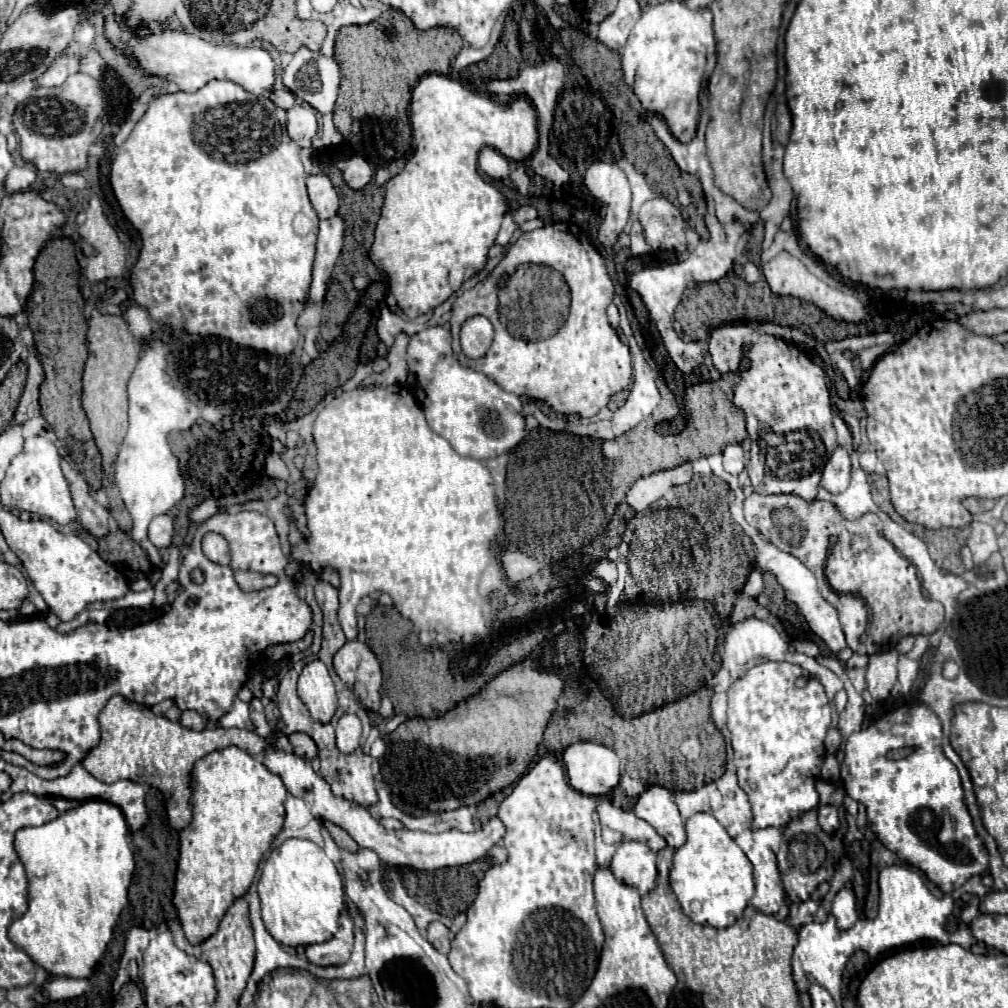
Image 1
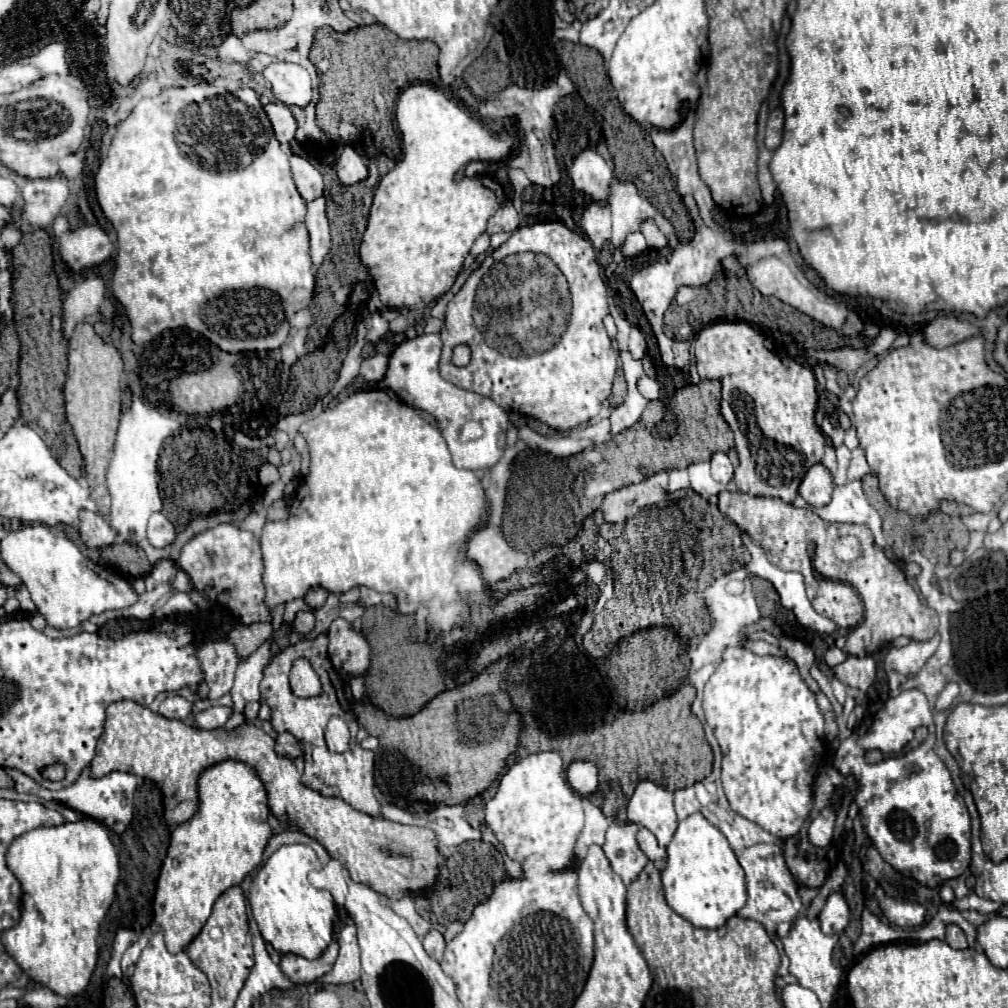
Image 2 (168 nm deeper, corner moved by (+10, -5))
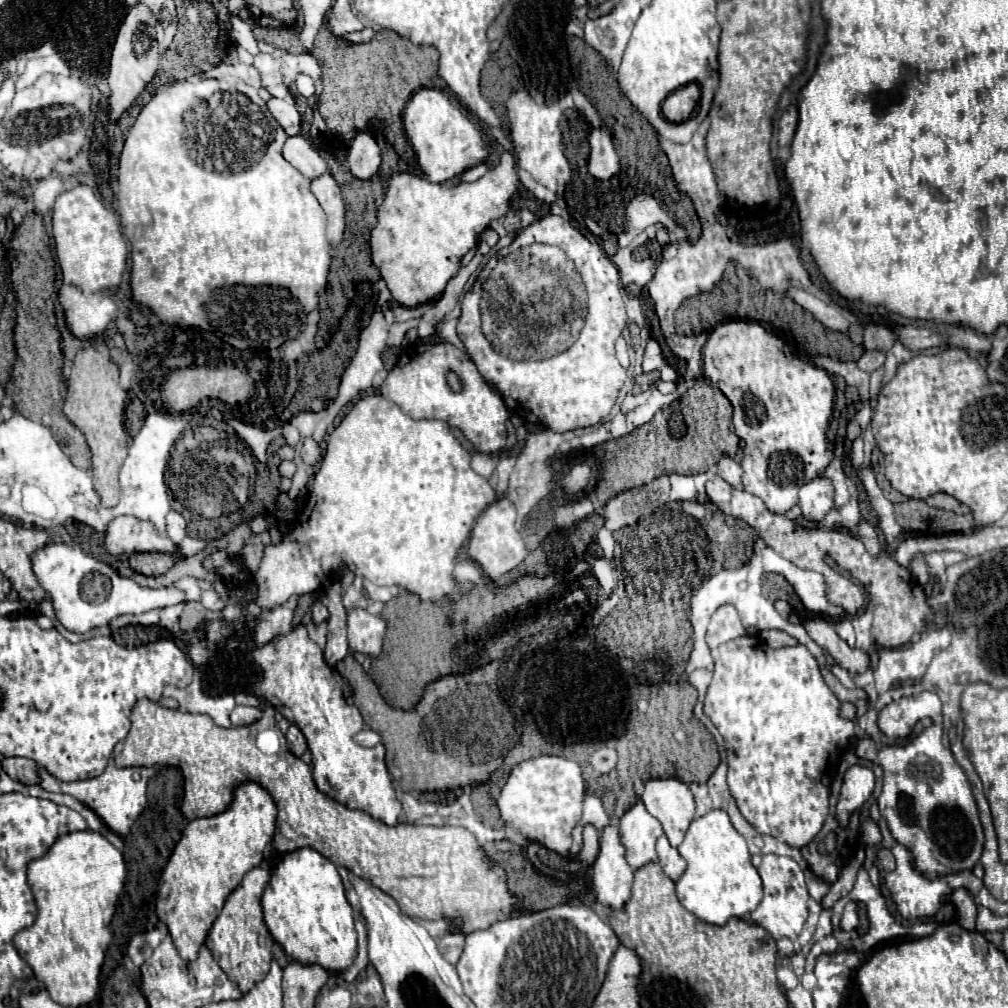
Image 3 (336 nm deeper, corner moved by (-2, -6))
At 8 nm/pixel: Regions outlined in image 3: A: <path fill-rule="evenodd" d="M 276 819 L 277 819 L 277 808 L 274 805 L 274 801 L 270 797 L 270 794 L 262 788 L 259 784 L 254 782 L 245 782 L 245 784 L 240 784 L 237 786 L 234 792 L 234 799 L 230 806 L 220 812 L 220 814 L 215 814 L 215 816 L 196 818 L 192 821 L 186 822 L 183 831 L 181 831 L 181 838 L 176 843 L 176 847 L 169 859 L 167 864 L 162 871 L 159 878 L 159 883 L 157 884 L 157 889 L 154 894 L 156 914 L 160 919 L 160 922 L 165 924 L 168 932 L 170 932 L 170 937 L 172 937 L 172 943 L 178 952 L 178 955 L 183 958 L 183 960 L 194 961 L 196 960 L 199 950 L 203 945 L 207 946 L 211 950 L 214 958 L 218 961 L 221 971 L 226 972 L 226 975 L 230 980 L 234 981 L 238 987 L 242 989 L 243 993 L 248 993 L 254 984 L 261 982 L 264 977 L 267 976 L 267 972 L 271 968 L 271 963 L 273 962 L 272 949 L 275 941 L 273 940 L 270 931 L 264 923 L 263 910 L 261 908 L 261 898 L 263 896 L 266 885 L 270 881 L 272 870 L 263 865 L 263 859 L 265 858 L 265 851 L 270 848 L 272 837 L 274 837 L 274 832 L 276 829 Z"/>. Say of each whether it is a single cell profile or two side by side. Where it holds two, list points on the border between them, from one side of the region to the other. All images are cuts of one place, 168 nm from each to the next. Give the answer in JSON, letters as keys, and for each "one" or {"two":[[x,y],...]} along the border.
{"A":{"two":[[262,864],[252,867],[225,898],[219,913],[207,932],[204,940],[205,944]]}}

